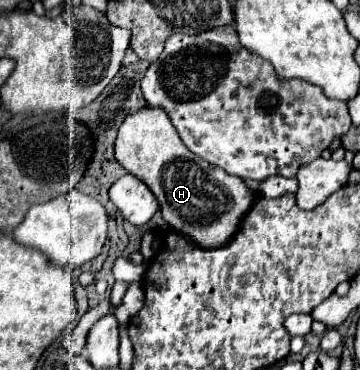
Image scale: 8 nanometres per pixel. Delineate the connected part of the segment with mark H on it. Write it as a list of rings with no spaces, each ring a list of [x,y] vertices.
[[[147,106],[125,118],[115,142],[115,158],[127,172],[149,186],[169,228],[187,236],[201,248],[225,246],[237,234],[241,220],[255,202],[255,192],[243,178],[195,158],[195,154],[183,146],[167,114],[159,108]]]

